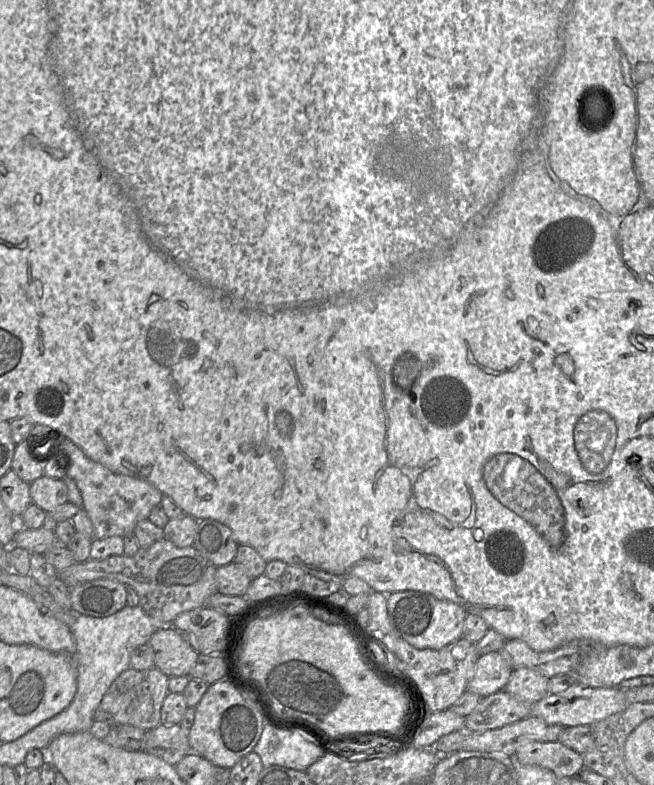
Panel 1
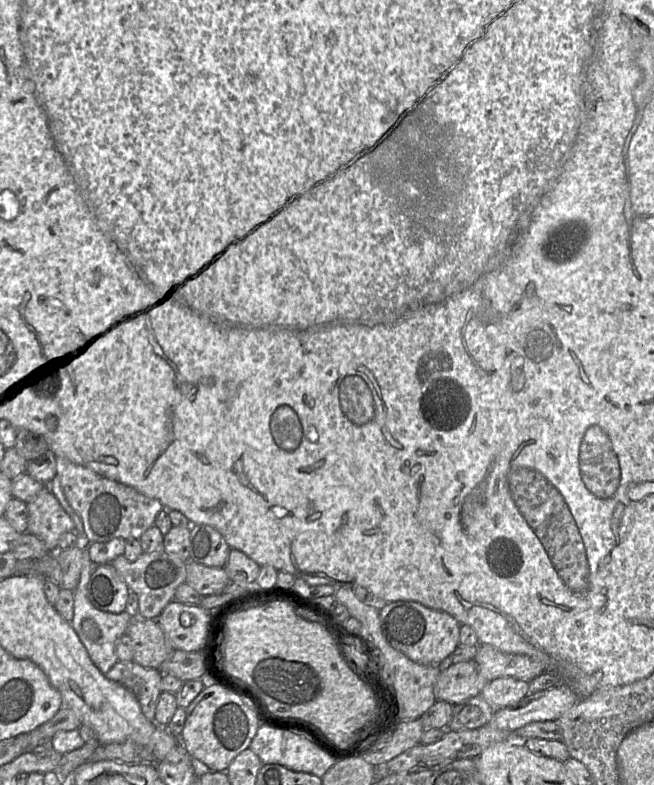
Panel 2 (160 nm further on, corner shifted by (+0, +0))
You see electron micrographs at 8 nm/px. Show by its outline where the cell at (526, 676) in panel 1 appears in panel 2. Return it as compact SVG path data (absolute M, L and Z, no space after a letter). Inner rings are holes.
M498 678L486 683L480 696L494 709L515 706L528 695L529 682Z

